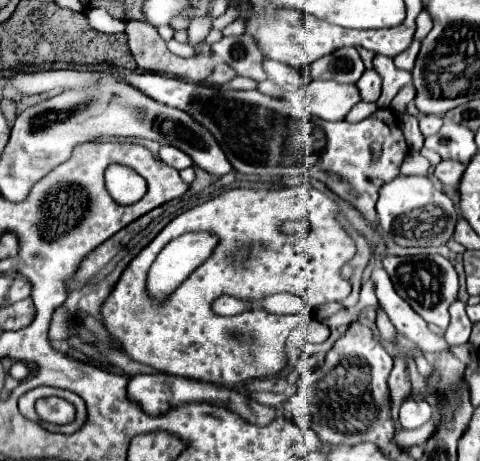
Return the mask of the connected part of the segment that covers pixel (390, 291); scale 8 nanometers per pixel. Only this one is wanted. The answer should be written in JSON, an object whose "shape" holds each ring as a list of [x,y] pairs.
{"shape":[[[376,266],[372,270],[370,280],[374,282],[374,290],[376,290],[380,306],[384,308],[390,322],[394,324],[394,328],[400,334],[404,334],[408,340],[412,340],[422,352],[426,352],[426,350],[428,352],[438,352],[438,350],[446,348],[446,340],[440,338],[440,336],[434,336],[428,330],[424,318],[416,316],[416,312],[412,312],[412,306],[396,294],[394,284],[390,282],[390,278],[384,272],[382,266]]]}

